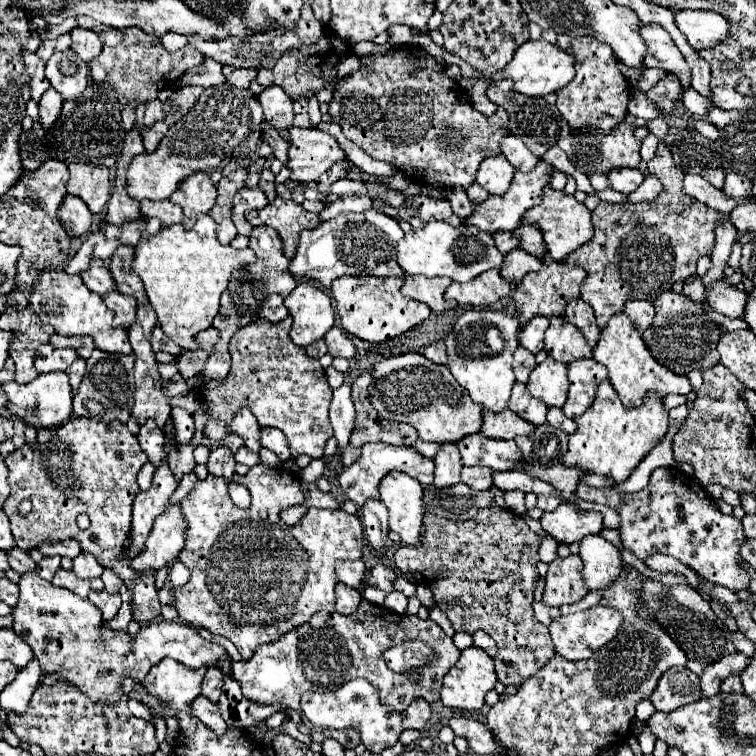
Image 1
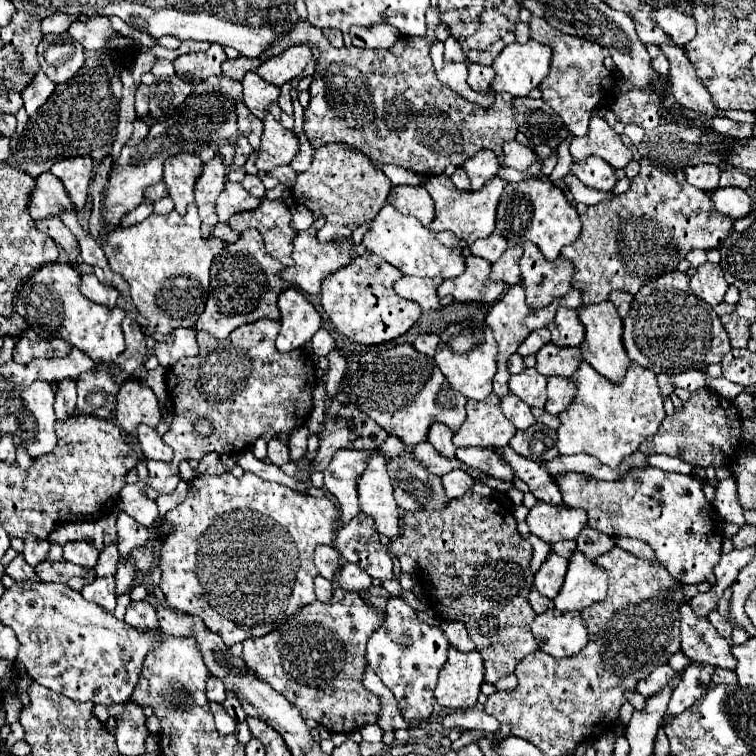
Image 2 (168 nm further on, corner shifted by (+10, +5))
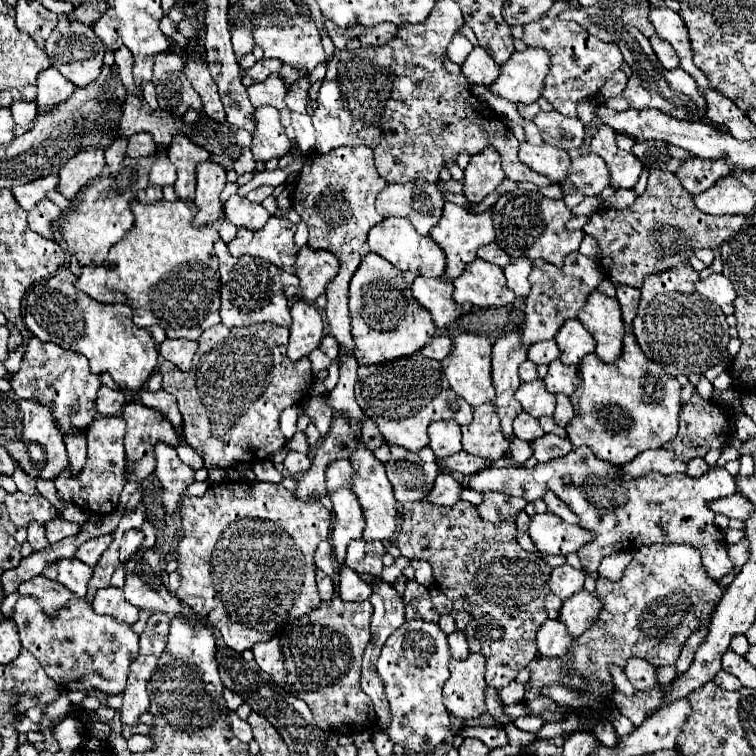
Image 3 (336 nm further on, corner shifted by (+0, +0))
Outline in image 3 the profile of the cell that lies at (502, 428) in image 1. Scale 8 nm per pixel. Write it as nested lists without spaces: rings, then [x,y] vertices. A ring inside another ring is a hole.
[[[486,402],[474,408],[474,420],[462,428],[462,448],[474,456],[498,460],[510,448],[510,440],[502,436],[494,404]]]

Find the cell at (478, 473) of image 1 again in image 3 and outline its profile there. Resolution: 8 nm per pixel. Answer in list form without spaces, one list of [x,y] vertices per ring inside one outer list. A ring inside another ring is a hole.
[[[438,474],[436,482],[434,482],[434,488],[430,492],[430,496],[426,498],[426,502],[432,502],[432,504],[440,504],[440,506],[452,506],[460,500],[460,494],[462,494],[462,486],[448,474]]]

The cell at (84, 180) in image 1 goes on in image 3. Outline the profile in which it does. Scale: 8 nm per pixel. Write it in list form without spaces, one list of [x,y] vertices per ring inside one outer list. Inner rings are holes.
[[[86,148],[72,156],[60,170],[58,192],[72,200],[76,194],[104,170],[104,152],[100,148]]]

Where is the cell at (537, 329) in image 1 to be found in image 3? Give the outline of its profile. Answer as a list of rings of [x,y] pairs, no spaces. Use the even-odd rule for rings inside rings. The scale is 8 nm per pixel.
[[[542,340],[540,344],[532,344],[528,348],[528,360],[532,360],[534,364],[550,364],[552,360],[556,360],[560,354],[556,340]]]

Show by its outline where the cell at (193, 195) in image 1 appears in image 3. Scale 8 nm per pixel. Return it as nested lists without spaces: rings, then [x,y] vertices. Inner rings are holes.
[[[176,134],[170,148],[168,148],[168,158],[178,170],[178,180],[174,184],[176,196],[180,200],[194,202],[196,166],[206,160],[206,150],[192,144],[184,134]]]

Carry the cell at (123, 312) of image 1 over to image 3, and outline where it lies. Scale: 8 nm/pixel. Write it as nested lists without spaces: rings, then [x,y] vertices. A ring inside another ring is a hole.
[[[82,266],[82,274],[76,282],[76,288],[86,292],[90,298],[94,298],[96,302],[102,302],[102,304],[114,304],[114,302],[126,304],[126,296],[108,290],[106,276],[104,276],[102,270],[106,270],[106,268],[102,268],[102,266]]]

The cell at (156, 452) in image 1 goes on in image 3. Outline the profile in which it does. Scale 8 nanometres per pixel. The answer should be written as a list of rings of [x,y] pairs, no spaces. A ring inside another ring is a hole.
[[[162,442],[154,446],[154,458],[156,458],[154,474],[164,488],[162,508],[168,514],[172,514],[178,508],[178,502],[184,496],[184,490],[194,482],[194,470],[178,458],[174,448]]]

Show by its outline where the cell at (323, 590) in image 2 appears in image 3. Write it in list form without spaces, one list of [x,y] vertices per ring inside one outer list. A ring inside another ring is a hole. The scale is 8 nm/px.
[[[316,570],[316,582],[318,582],[320,598],[322,598],[324,602],[330,602],[332,596],[334,596],[334,584],[332,584],[332,580],[330,580],[322,570]]]

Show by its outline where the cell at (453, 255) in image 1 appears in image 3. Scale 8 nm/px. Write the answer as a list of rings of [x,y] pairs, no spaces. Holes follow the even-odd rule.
[[[384,218],[378,226],[374,226],[368,234],[368,244],[370,250],[378,256],[382,256],[384,260],[388,260],[390,264],[394,264],[400,270],[410,270],[410,272],[418,272],[426,278],[444,278],[446,272],[446,256],[442,254],[442,248],[438,248],[430,236],[422,236],[416,232],[416,228],[410,224],[410,220],[406,218]]]

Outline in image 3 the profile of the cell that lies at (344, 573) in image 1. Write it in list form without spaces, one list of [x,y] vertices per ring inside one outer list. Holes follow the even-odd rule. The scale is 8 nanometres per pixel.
[[[324,540],[324,542],[318,544],[314,562],[316,562],[316,566],[318,566],[322,572],[326,572],[328,576],[334,576],[334,562],[336,562],[336,560],[334,560],[334,548],[330,546],[328,540]]]

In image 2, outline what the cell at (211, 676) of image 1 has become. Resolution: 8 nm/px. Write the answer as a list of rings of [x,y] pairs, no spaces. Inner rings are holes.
[[[216,677],[208,679],[208,687],[206,687],[206,695],[208,700],[216,703],[224,703],[226,699],[226,689],[223,683],[220,683]]]

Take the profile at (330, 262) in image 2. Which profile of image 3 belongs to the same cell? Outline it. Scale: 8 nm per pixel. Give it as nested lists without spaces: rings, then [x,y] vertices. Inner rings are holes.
[[[304,244],[298,250],[298,260],[296,260],[296,276],[300,278],[300,296],[314,304],[314,300],[326,292],[328,282],[338,274],[338,258],[332,252],[324,250],[314,250],[308,244]]]

